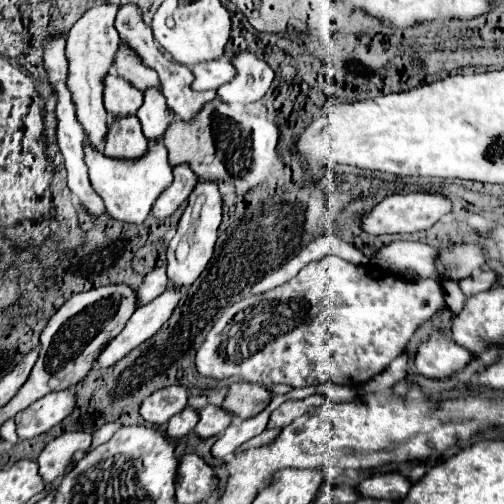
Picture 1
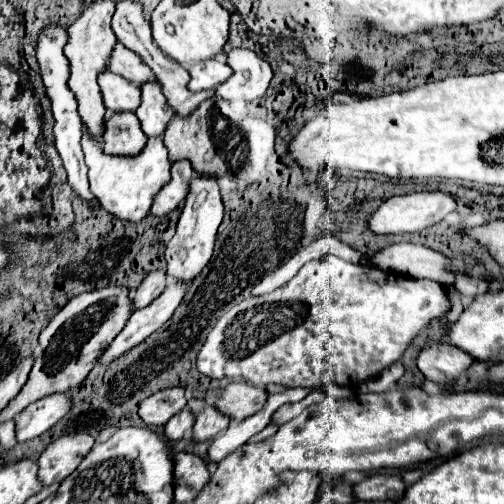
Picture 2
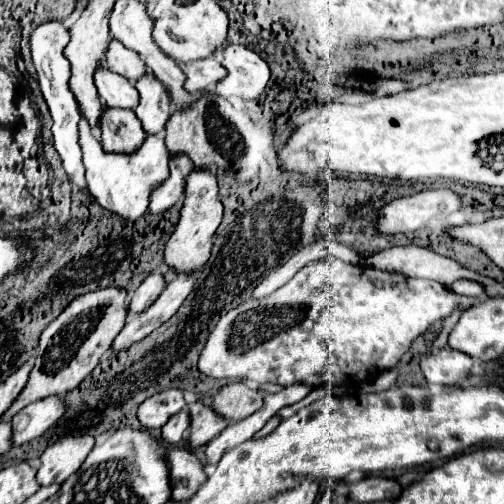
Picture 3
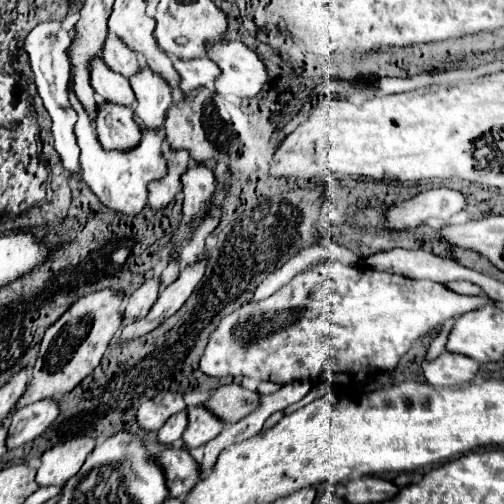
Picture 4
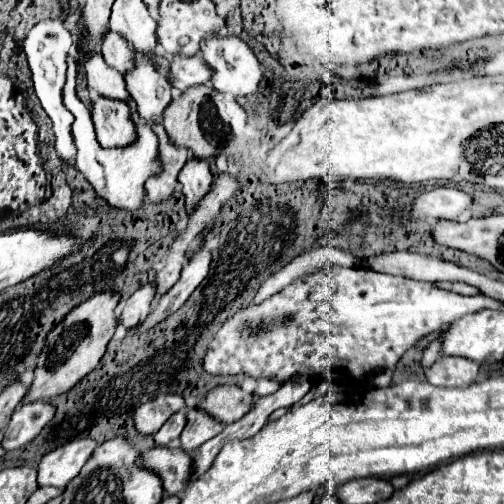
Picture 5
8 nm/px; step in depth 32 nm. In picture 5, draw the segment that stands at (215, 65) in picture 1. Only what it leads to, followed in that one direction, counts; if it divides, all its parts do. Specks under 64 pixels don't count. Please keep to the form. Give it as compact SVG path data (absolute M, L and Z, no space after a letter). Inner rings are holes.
M174 56L174 60L170 62L170 72L172 72L170 84L180 92L198 84L210 84L212 80L212 68L204 64L202 56L192 56L192 58Z

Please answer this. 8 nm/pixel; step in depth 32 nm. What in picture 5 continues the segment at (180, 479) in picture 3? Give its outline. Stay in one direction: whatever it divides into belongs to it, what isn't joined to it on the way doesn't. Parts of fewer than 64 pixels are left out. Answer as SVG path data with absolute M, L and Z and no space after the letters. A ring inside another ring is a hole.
M158 446L146 450L140 458L140 464L158 472L164 490L172 496L184 492L192 484L192 458L182 448Z

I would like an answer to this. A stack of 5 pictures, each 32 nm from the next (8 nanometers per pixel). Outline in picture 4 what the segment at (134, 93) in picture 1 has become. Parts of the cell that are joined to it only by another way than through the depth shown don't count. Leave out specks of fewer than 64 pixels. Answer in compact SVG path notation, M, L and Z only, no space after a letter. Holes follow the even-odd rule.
M96 58L92 62L92 88L98 103L110 102L120 106L136 104L136 94L132 92L130 82L124 76L112 72L102 58Z

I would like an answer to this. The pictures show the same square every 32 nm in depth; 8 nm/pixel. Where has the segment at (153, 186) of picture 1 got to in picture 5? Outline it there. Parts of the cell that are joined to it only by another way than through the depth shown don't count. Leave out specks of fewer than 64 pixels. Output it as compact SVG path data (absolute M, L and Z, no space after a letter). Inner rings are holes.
M70 54L68 56L68 80L66 80L66 86L64 86L64 104L76 116L76 122L72 124L72 134L74 134L76 148L78 148L76 168L92 184L96 194L100 198L104 198L112 208L122 208L122 210L134 212L144 202L144 196L146 196L144 184L146 184L146 180L156 176L162 168L162 164L158 160L158 136L154 134L154 130L146 122L142 122L138 118L136 106L134 106L134 102L130 102L132 118L134 118L136 128L138 128L138 140L128 148L112 148L112 150L102 148L98 144L96 136L94 136L94 124L88 118L88 112L84 112L84 104L76 96L76 74L78 74L78 66L76 66L74 56Z

